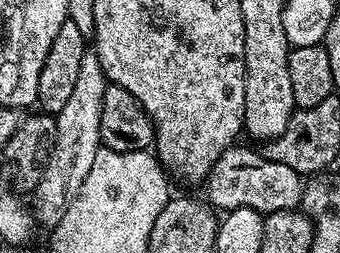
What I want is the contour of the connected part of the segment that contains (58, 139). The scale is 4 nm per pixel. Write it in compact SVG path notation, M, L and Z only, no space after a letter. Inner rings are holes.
M87 51L83 55L83 64L79 66L79 80L75 82L75 91L71 91L63 111L55 115L55 143L32 194L31 209L38 226L56 227L59 224L75 195L79 195L79 187L83 187L87 171L91 171L91 162L95 160L97 150L102 148L99 115L103 111L103 91L106 84L105 72L96 52Z

